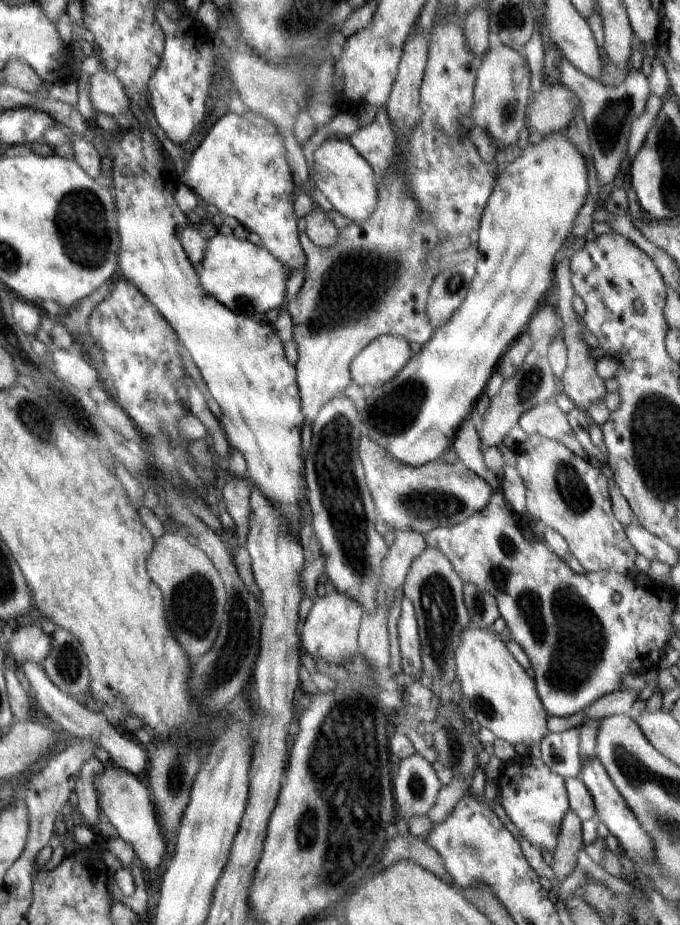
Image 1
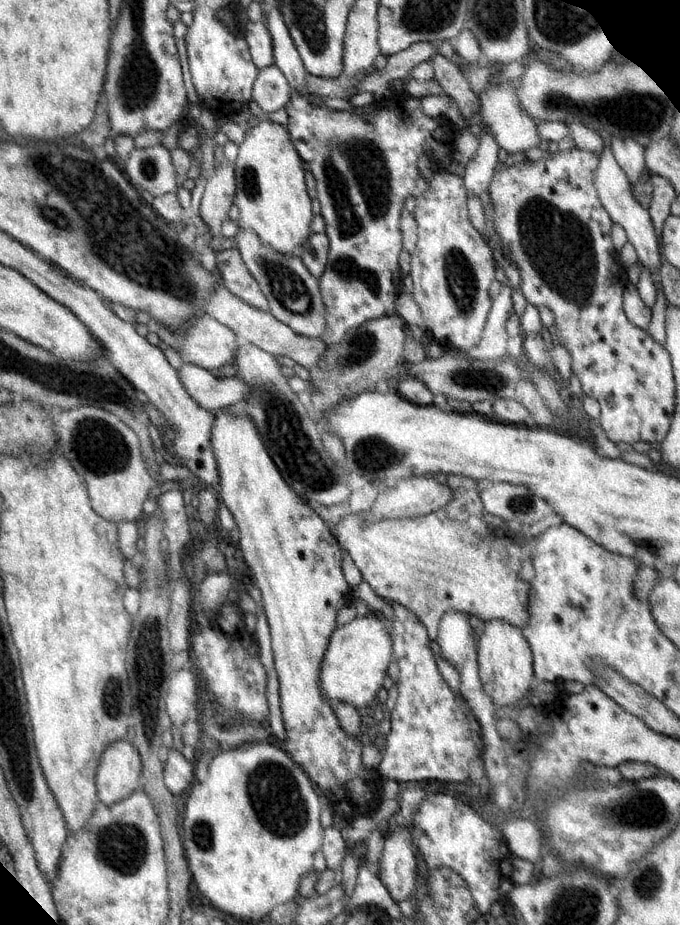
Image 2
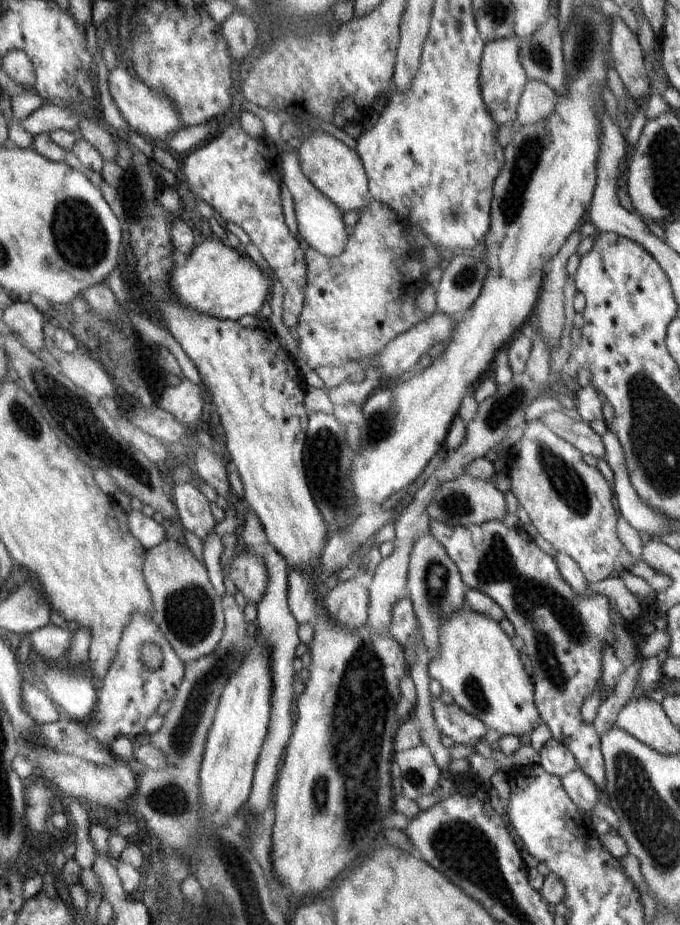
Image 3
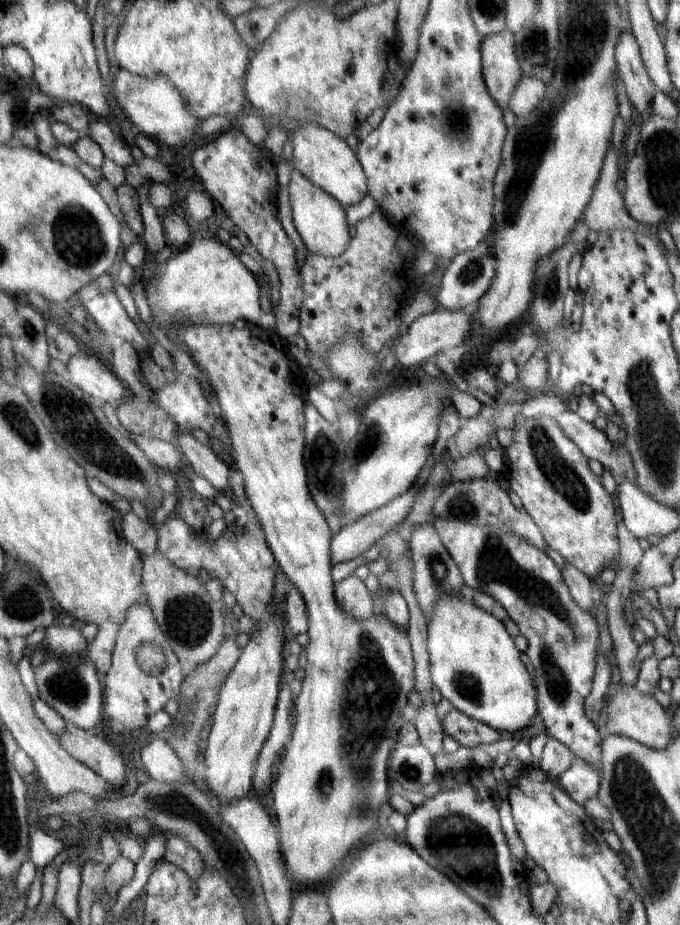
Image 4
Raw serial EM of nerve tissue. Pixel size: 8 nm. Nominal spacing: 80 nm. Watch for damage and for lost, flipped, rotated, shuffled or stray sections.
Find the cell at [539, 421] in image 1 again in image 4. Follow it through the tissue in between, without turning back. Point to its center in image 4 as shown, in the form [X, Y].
[595, 444]

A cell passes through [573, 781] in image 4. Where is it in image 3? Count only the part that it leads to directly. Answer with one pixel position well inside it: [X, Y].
[582, 790]

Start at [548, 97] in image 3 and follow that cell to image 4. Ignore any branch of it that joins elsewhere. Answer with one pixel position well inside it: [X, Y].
[530, 92]

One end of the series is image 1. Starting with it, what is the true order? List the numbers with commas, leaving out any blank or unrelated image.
1, 2, 3, 4

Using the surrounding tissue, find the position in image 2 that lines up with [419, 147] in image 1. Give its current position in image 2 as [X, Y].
[582, 630]

